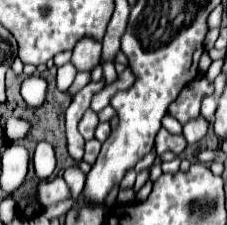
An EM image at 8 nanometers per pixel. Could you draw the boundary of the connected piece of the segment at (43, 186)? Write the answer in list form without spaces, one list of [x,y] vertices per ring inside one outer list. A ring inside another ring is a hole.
[[[55,177],[53,181],[41,181],[37,185],[37,201],[41,205],[49,205],[49,203],[57,203],[63,199],[69,199],[69,187],[63,181],[63,177]]]

